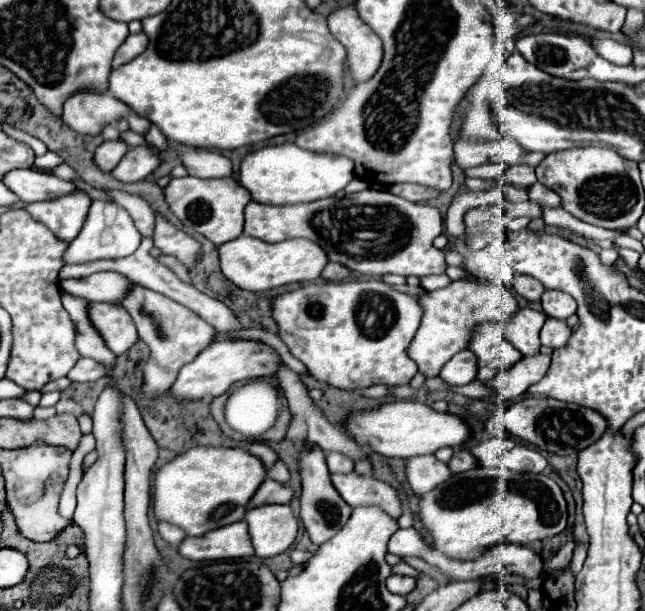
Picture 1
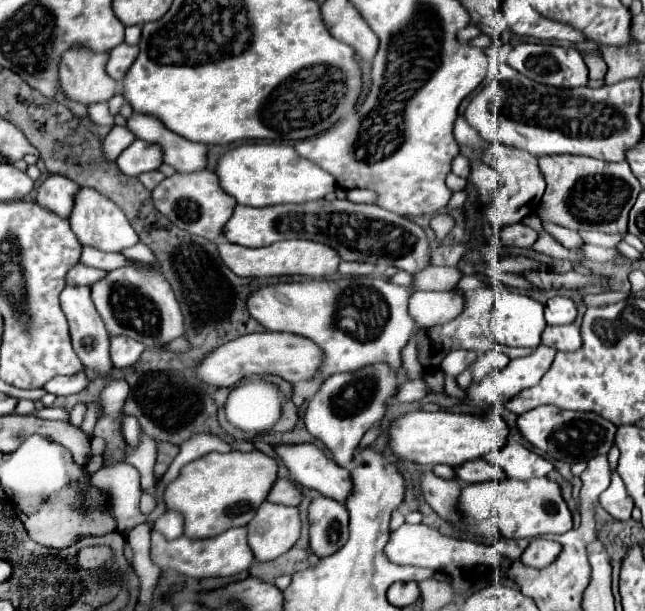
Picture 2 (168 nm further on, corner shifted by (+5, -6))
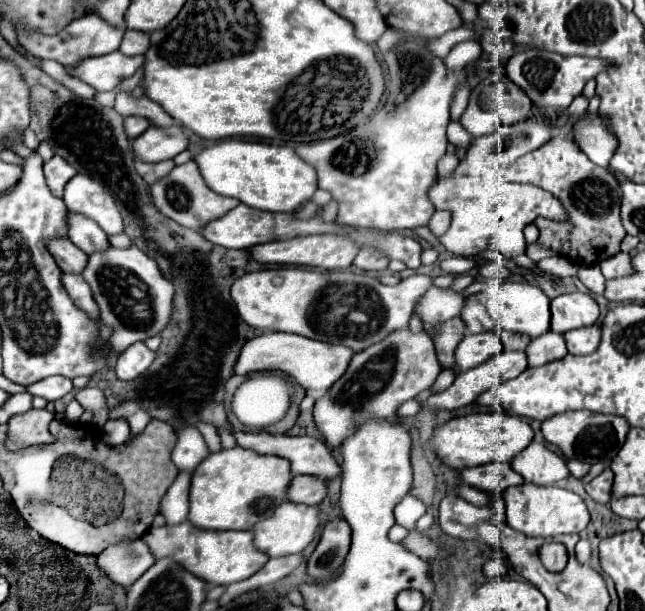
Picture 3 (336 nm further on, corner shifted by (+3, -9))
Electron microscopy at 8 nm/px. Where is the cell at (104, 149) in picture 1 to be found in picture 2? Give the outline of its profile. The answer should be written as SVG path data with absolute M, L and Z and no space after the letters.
M116 125L116 127L108 133L108 137L104 139L104 143L102 143L102 153L104 153L104 157L110 159L110 161L118 159L118 155L120 155L134 139L136 139L136 137L134 137L134 133L132 133L130 129Z

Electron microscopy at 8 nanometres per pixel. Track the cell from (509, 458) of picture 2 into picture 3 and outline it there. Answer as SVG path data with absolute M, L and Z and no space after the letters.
M532 442L526 450L516 454L516 458L510 462L512 470L524 476L526 482L532 484L556 484L570 476L570 470L556 452L548 450L544 444Z

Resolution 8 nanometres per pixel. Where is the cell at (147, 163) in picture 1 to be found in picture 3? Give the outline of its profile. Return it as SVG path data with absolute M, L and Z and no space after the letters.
M150 126L134 140L134 154L144 162L170 160L188 148L188 132L182 126Z

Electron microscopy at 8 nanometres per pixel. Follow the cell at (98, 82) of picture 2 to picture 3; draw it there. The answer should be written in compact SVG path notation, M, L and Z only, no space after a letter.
M86 14L82 18L76 18L74 22L70 22L60 34L54 34L54 36L44 36L36 30L30 30L30 28L22 28L22 32L18 34L18 42L28 50L32 52L34 56L40 56L40 58L52 58L64 66L74 66L76 62L80 62L82 58L88 58L88 56L102 56L102 54L110 54L114 50L118 50L120 42L122 42L122 36L124 36L124 30L120 28L114 28L110 26L108 22L104 22L98 14Z

